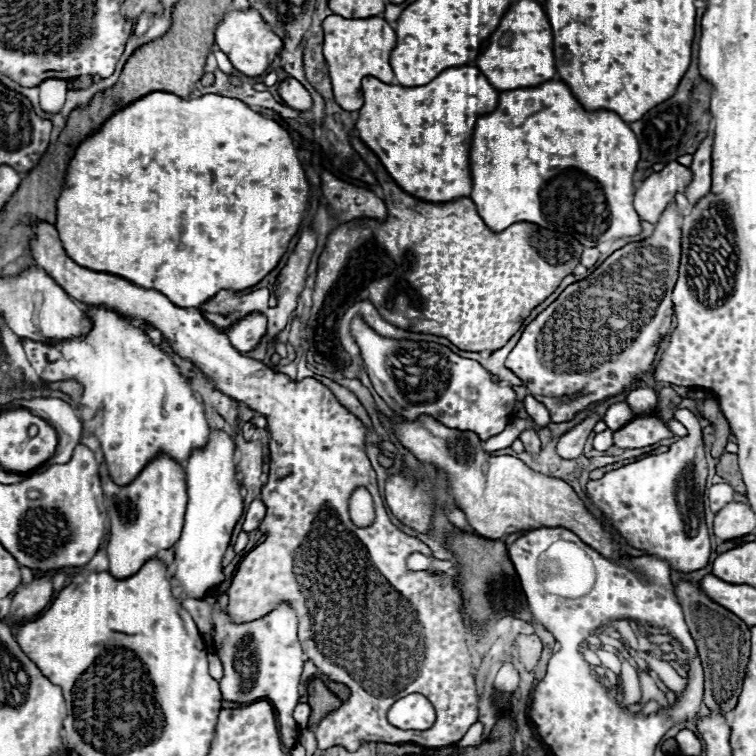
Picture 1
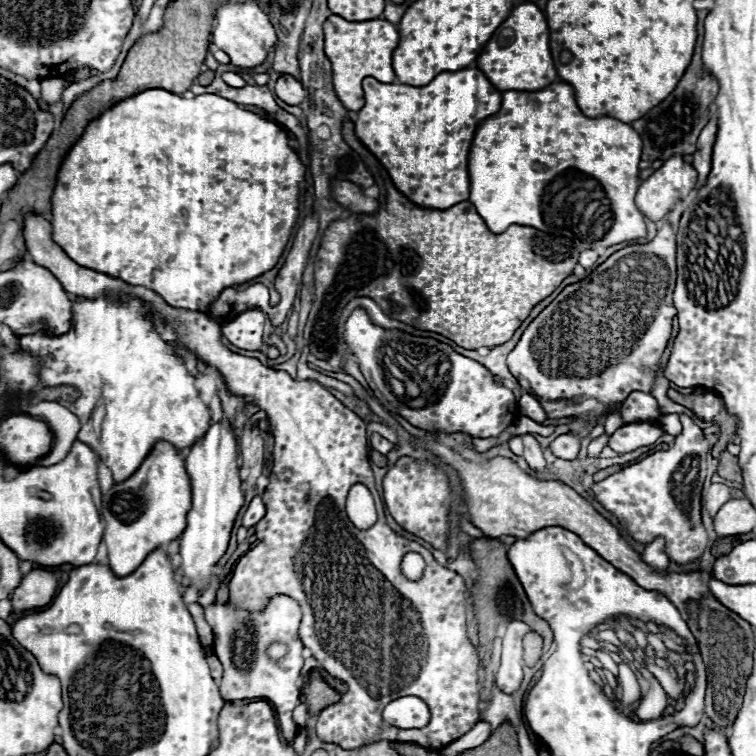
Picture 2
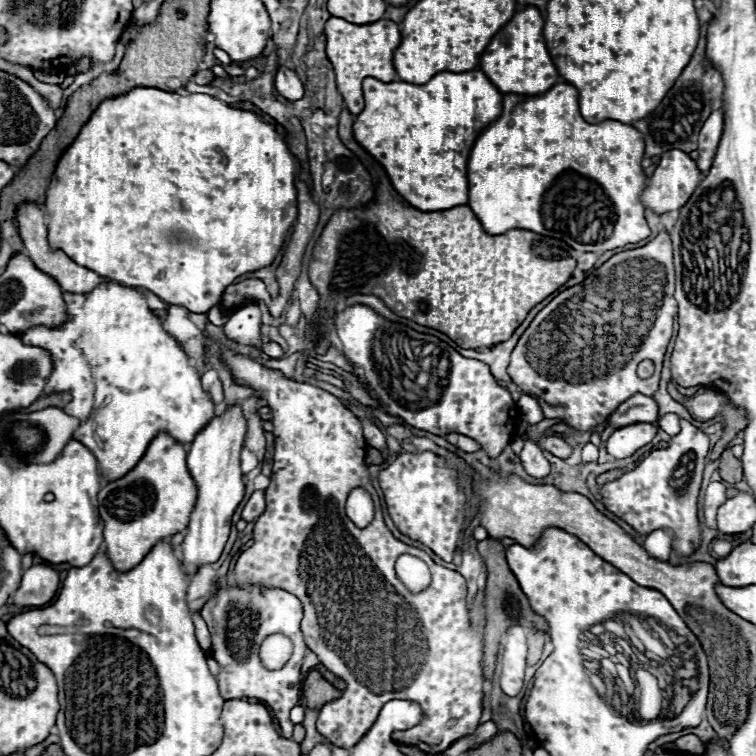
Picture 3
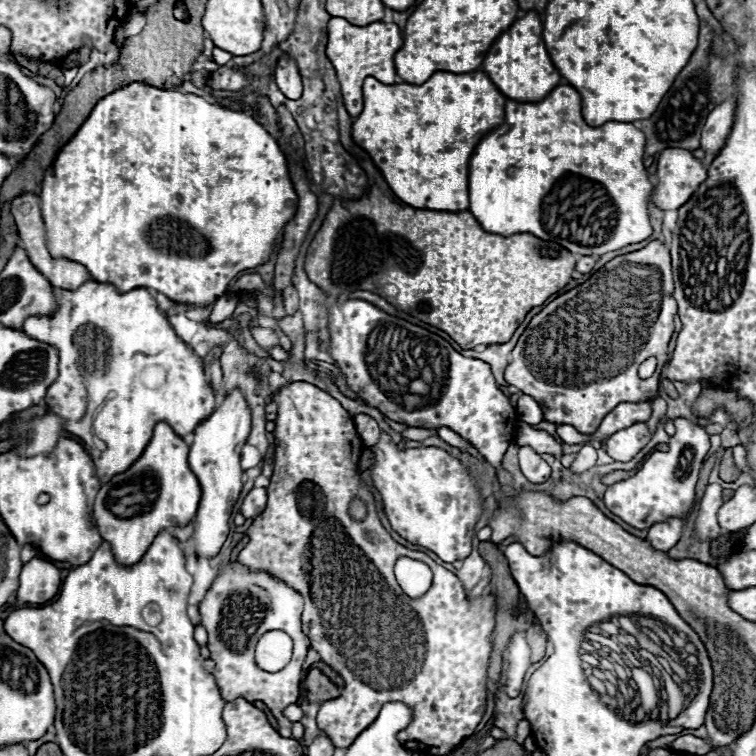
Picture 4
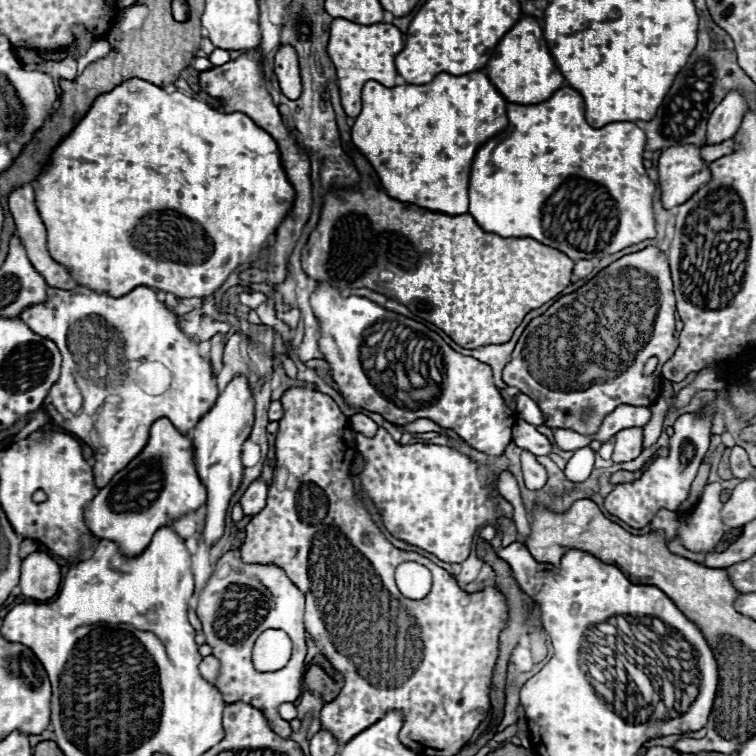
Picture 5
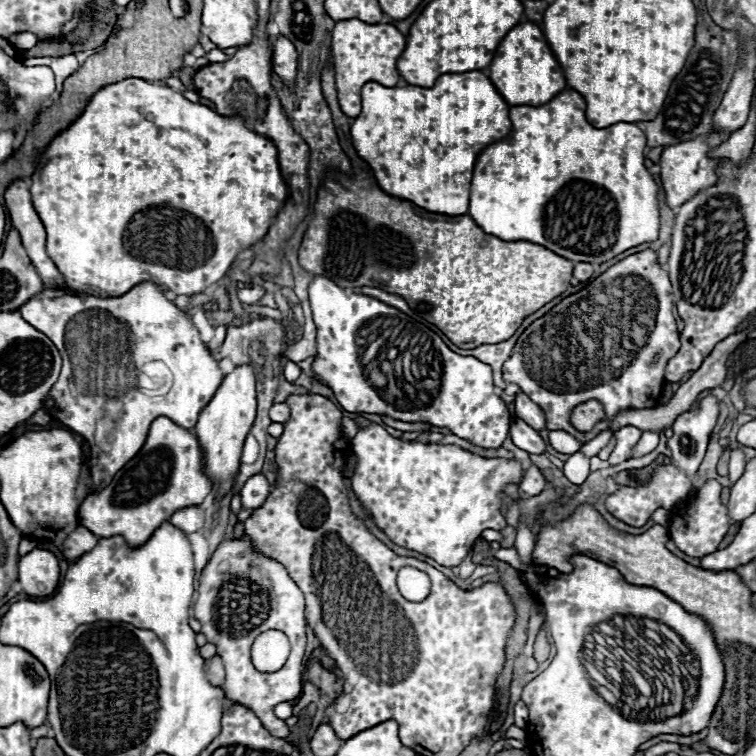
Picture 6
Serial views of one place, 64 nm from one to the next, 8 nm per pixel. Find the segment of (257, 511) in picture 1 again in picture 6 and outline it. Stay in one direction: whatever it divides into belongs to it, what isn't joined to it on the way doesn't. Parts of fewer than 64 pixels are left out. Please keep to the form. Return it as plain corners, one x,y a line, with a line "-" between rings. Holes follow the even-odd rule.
256,474
256,476
252,476
252,478
244,484
244,488
242,488
242,492
240,492
240,496
242,496
242,506
244,506
246,510
256,510
256,508
260,508
260,506
264,504
264,500
268,498
268,494
270,494
270,484
268,484
268,480
266,480
262,474

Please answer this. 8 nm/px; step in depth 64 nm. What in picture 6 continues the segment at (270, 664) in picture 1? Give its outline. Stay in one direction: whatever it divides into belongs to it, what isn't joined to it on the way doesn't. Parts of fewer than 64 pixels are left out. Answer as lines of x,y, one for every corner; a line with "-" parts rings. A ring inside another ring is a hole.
240,540
224,542
212,560
208,562
200,584
198,600
194,606
194,618
202,624
202,634
216,646
216,654
222,658
226,678
222,690
226,698
248,706
258,714
266,730
278,738
286,738
290,728
284,720
274,716
274,706
298,698
302,692
304,652
306,652
306,620
304,620
304,594
292,582
282,564
252,554
248,548
240,550
-
278,628
286,632
292,644
292,654
284,668
278,672
258,672
250,662
250,646
254,638
268,630

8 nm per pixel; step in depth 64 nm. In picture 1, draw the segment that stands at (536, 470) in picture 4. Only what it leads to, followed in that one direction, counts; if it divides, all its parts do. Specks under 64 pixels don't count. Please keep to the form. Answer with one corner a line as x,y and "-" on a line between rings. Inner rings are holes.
528,428
520,434
520,440
524,442
526,446
526,452
530,454
538,454
540,452
540,438
538,438
538,432
534,428

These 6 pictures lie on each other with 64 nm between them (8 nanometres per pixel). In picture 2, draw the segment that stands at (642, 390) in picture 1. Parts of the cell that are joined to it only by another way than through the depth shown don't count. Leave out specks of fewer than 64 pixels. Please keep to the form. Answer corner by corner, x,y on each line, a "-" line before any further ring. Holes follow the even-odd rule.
638,390
632,392
622,402
620,412
626,424
646,420
657,421
660,414
656,399
650,393
638,392

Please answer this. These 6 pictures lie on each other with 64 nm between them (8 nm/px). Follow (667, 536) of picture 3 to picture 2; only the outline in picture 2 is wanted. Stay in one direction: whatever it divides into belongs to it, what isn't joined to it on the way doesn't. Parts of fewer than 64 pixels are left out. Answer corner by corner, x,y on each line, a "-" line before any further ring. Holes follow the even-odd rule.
656,538
654,542
650,542
650,546
646,546
646,550
644,550
644,554
642,554
642,560
644,560
646,564
650,564
652,568
656,568
656,570
668,568
670,560
668,560
668,556
664,554
664,542
662,542
662,538

